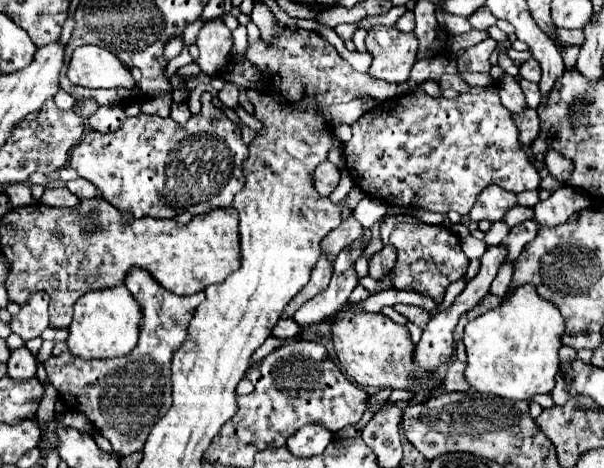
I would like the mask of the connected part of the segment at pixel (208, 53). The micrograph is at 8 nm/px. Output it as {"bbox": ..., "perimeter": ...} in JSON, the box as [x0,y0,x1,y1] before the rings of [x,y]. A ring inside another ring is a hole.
{"bbox":[196,18,232,76],"perimeter":[[[222,18],[208,20],[198,34],[196,46],[200,48],[200,56],[196,64],[200,66],[200,72],[208,76],[216,76],[226,68],[226,56],[232,46],[232,32],[226,28]]]}

